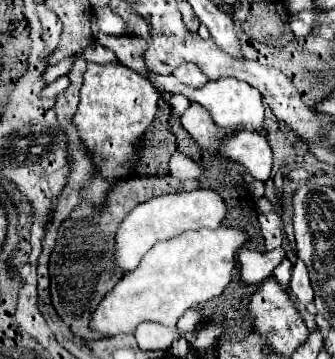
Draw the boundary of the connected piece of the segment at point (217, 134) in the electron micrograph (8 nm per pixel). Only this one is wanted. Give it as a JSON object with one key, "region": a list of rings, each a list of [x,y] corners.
{"region":[[[191,102],[190,108],[184,112],[180,120],[183,127],[192,135],[192,139],[208,153],[218,153],[222,139],[238,133],[238,129],[218,127],[210,119],[210,113],[196,102]]]}

